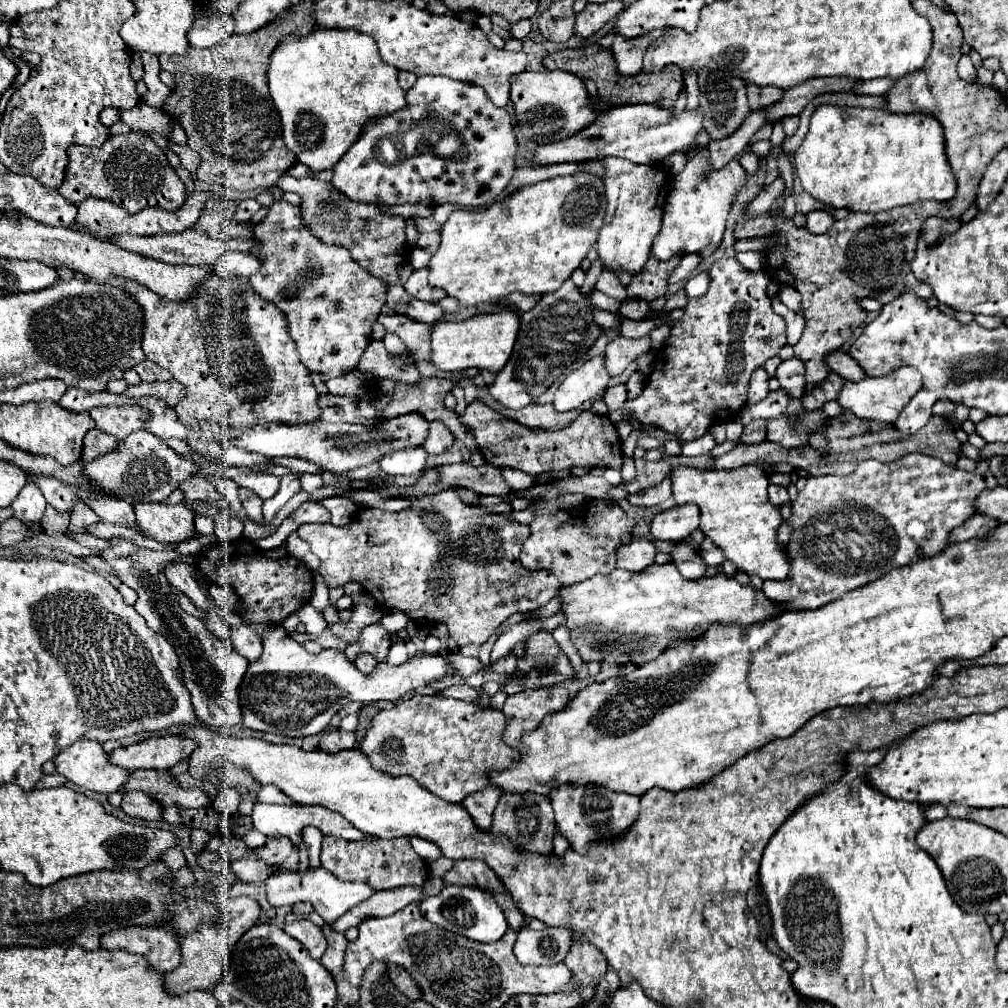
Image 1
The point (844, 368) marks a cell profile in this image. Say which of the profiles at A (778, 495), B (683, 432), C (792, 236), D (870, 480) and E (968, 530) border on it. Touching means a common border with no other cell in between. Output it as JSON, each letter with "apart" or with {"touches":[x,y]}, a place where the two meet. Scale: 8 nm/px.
{"A":"apart","B":"apart","C":{"touches":[825,361]},"D":"apart","E":"apart"}

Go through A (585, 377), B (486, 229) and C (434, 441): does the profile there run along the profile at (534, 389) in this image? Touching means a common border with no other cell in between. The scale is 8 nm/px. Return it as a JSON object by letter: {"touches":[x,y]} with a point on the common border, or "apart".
{"A":{"touches":[563,375]},"B":{"touches":[557,289]},"C":"apart"}

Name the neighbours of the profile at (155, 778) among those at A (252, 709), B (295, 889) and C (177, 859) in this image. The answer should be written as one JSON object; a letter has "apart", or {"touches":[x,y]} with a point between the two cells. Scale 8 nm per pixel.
{"A":"apart","B":"apart","C":"apart"}

